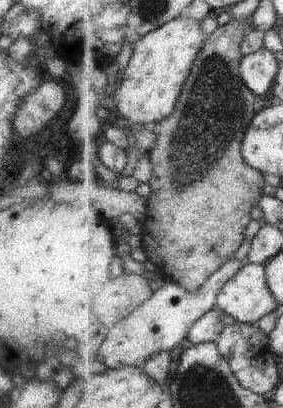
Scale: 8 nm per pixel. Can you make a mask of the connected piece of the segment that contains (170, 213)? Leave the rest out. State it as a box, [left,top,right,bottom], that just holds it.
[141,17,267,294]

